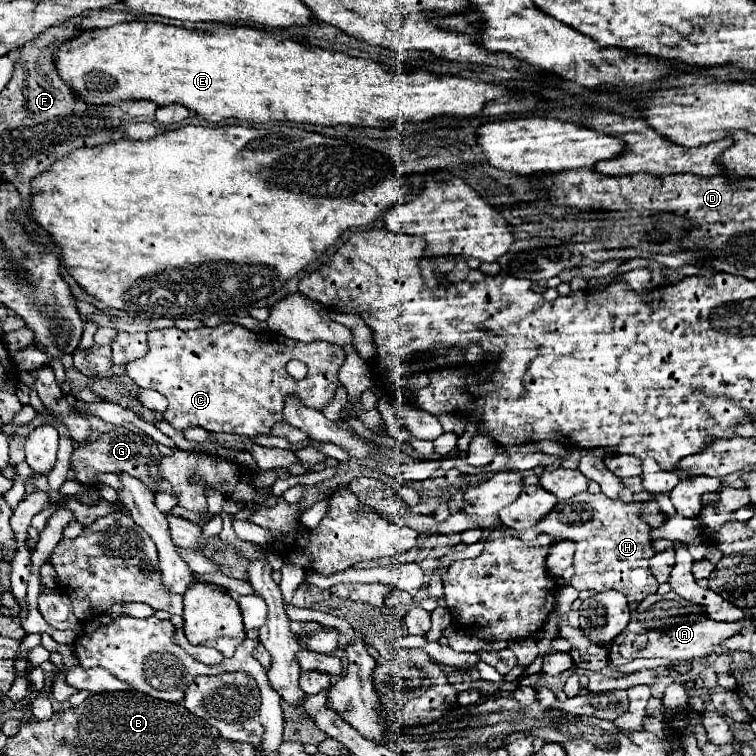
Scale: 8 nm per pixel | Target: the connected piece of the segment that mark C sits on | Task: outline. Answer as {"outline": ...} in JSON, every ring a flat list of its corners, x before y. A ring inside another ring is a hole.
{"outline":[[220,324,216,328,202,326,198,330,154,330,148,334,148,354,126,366,128,376,140,388,158,390,168,398,168,410,164,418,176,428,184,430,188,426,202,426,212,432,228,432,240,436,260,436,268,434,276,422,282,422,282,402,286,394,296,394,306,406,322,410,340,386,338,368,344,362,344,354,338,346,330,342,310,342,298,344,290,338,268,338,268,332,250,332,240,324],[290,360,300,360,308,366,308,374,302,380,294,380,286,372]]}

